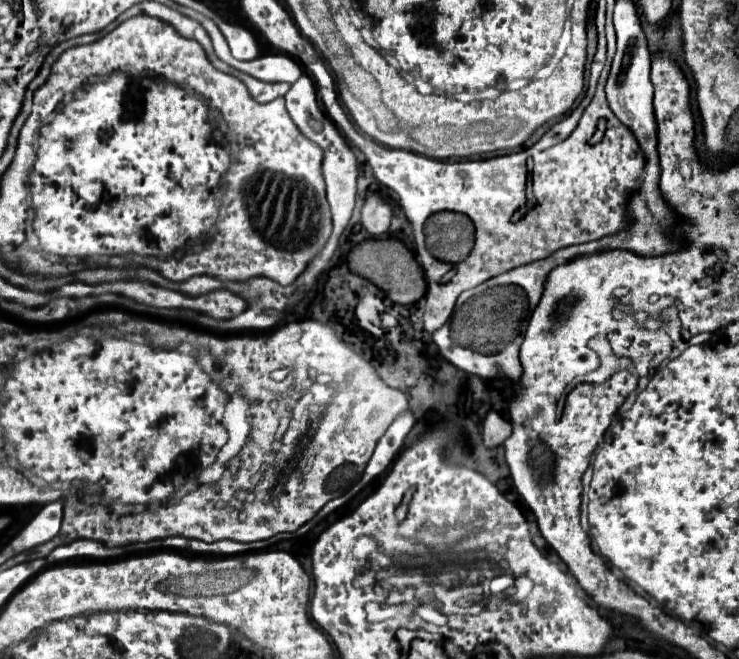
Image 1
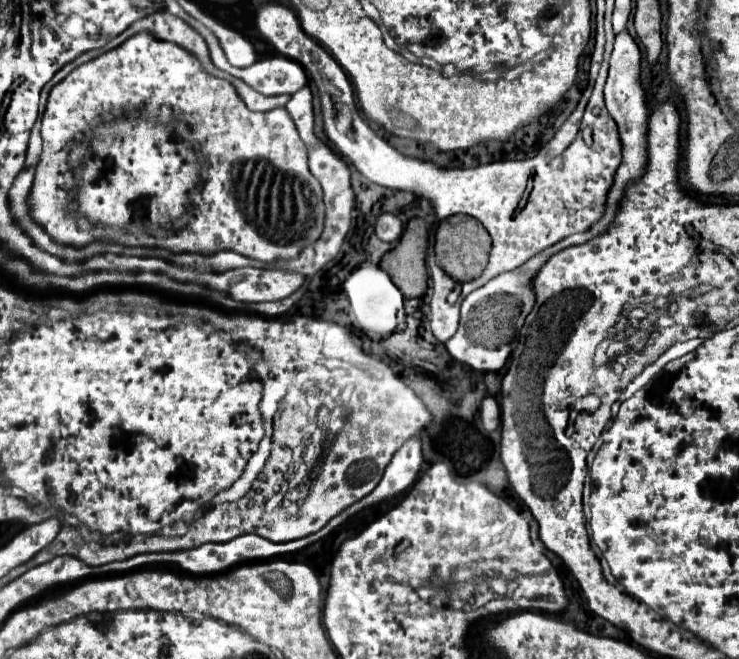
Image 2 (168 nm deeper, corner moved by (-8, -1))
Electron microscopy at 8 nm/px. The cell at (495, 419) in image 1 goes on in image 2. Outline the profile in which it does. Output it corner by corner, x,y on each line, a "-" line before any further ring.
486,397
480,407
480,419
486,431
496,431
500,427
500,407
494,397

